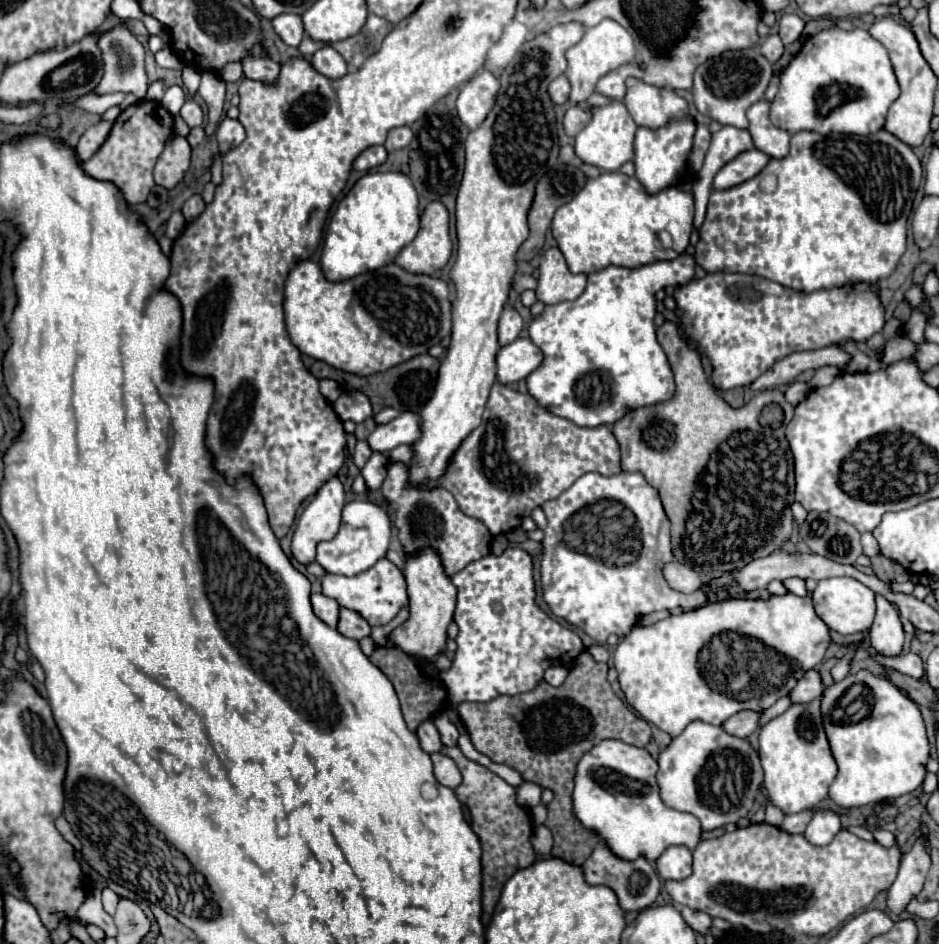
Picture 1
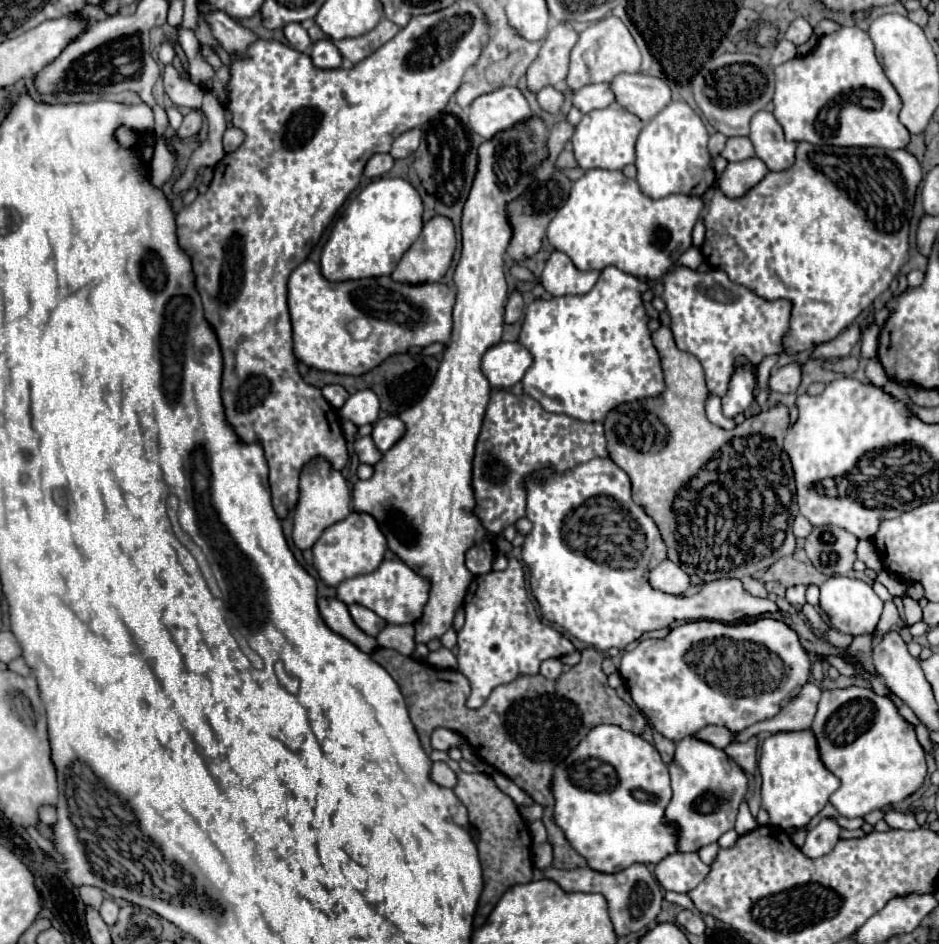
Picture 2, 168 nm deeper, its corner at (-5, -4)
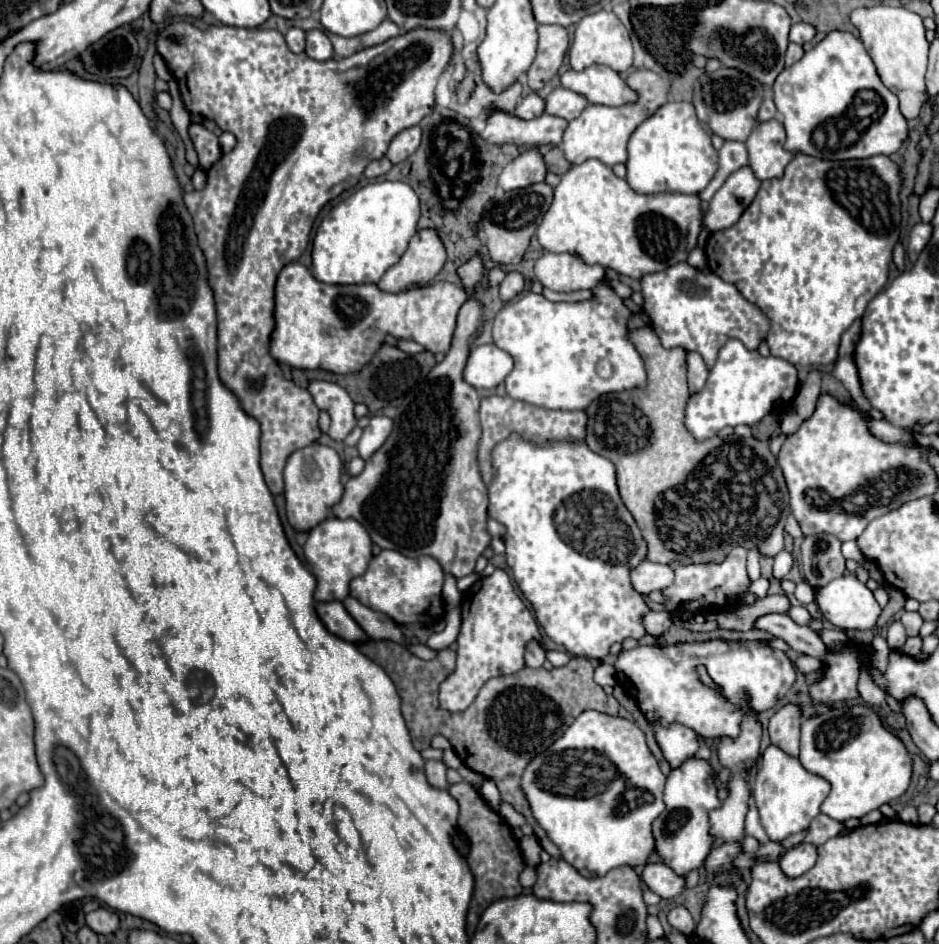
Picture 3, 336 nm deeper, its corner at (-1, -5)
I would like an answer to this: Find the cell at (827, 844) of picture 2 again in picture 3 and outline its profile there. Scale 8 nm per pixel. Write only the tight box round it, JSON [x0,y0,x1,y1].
[779,843,817,879]

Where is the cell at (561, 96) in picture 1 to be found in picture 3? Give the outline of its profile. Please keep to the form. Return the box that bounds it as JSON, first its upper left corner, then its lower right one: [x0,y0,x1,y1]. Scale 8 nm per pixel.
[513,93,543,119]

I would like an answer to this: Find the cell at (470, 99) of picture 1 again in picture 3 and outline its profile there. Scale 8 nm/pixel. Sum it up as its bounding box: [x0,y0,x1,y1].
[479,113,567,147]

